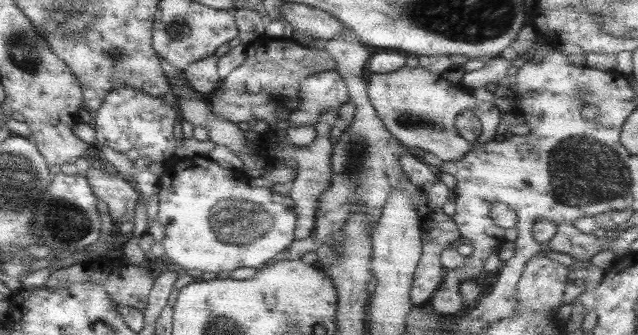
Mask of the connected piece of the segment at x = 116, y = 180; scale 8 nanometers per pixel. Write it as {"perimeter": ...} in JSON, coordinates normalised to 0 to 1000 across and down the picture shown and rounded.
{"perimeter":[[[141,496],[132,531],[144,549],[147,582],[166,606],[177,663],[208,657],[219,579],[199,537],[160,513],[147,496]]]}

